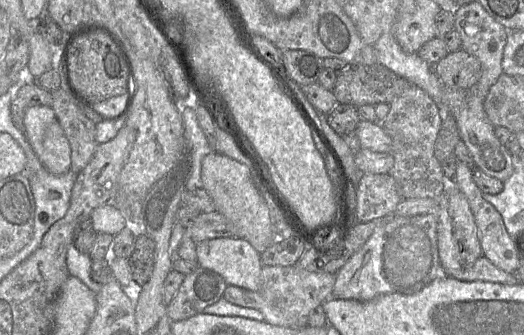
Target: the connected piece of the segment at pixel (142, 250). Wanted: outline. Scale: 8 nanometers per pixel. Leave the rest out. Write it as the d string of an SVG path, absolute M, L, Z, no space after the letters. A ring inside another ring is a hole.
M146 235L135 238L134 249L127 259L132 280L141 288L150 279L155 261L155 243Z

